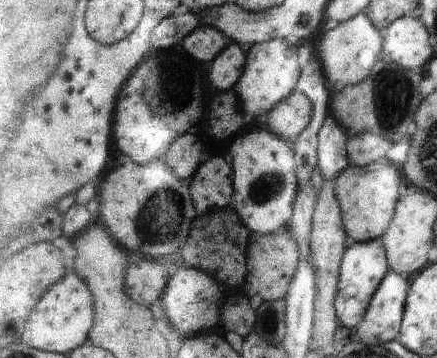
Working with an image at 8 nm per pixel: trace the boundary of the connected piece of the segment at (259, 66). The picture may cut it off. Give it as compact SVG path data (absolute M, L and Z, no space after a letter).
M277 38L255 44L248 53L248 66L238 83L240 97L245 101L243 107L247 107L247 111L253 115L269 114L297 91L301 76L300 47L294 41Z

